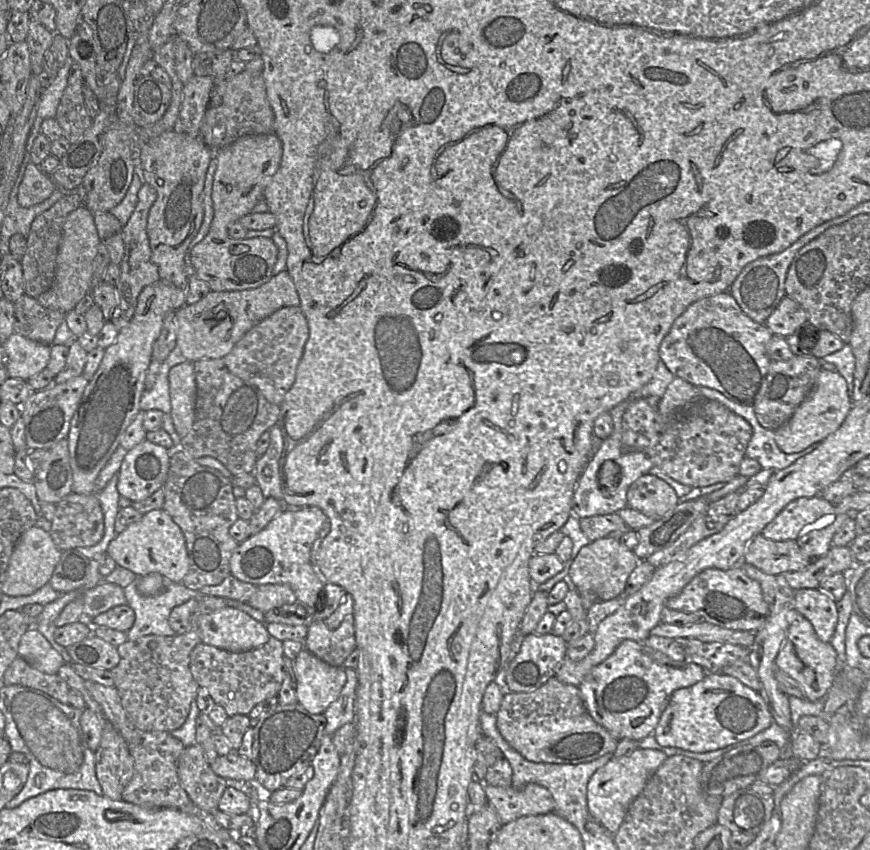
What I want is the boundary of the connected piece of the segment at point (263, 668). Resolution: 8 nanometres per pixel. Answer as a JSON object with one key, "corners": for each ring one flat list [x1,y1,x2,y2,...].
{"corners":[[270,637,261,647,247,652,230,652,199,643,190,654,189,668,199,687,209,691,214,703,222,706,228,717,248,715,262,701,276,697,283,679,283,642]]}

